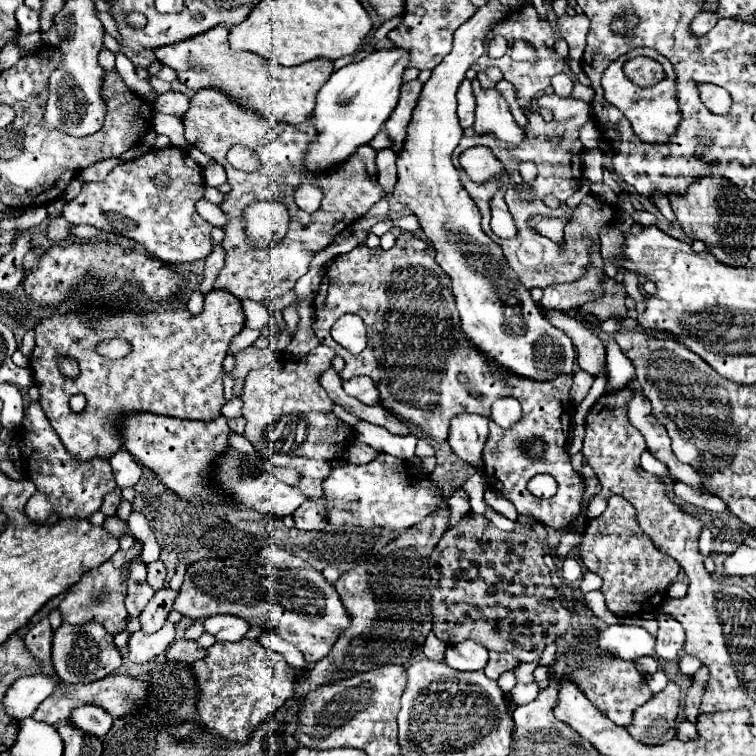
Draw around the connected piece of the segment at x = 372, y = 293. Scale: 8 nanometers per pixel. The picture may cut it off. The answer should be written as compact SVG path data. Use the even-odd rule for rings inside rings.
M408 233L398 235L394 247L388 251L382 247L370 249L362 243L328 263L314 297L316 323L312 329L322 345L330 345L346 361L340 373L344 381L354 375L372 377L374 383L378 383L382 405L418 427L438 445L448 443L448 427L454 415L478 413L490 419L490 407L498 397L516 397L524 409L522 421L512 429L502 429L490 419L490 435L484 447L486 483L492 491L500 491L520 515L532 515L558 531L574 527L586 485L582 475L570 465L570 455L566 453L566 439L574 417L574 405L568 397L572 375L560 375L552 381L534 381L492 363L464 337L456 299L450 289L448 273L436 263L434 249L426 241ZM342 313L364 317L370 327L370 345L360 355L342 349L330 335L332 323L340 319ZM382 317L388 317L388 331L384 329L384 335L378 323ZM458 375L466 375L468 381L460 383ZM468 387L480 391L480 395L472 395ZM530 437L542 437L548 445L544 461L540 463L532 463L520 449ZM532 473L550 473L558 483L558 493L552 499L534 497L528 491Z

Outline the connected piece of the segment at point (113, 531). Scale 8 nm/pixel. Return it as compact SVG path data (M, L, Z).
M106 517L104 529L116 538L120 538L124 533L128 533L128 525L122 523L122 521L116 519L116 517Z

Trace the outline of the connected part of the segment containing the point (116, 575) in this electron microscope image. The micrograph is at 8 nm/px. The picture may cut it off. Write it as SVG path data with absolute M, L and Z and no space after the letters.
M136 541L128 551L118 549L108 561L104 561L100 567L88 571L82 575L82 579L68 589L64 601L60 603L60 611L64 617L64 623L72 623L72 625L82 625L88 621L98 621L106 627L108 633L116 635L118 631L126 629L126 607L124 607L124 597L126 597L126 581L122 577L122 565L132 561L138 553L142 551L142 541Z

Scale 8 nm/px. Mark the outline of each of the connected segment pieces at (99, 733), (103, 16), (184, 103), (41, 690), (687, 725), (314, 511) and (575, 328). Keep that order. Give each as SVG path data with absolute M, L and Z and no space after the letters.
M84 705L84 707L78 707L70 713L72 717L72 723L76 721L76 725L82 729L82 731L88 731L96 737L104 737L108 733L108 729L112 727L112 715L108 715L106 709L98 707L98 705Z
M96 9L96 16L102 21L102 24L104 25L104 28L106 32L111 34L118 43L121 43L122 37L117 31L117 26L115 24L115 20L109 13L101 12Z
M174 91L164 93L154 101L154 111L182 117L188 111L188 97L184 93L174 93Z
M32 675L32 677L20 677L4 695L4 707L8 715L14 719L26 719L34 713L34 709L54 693L56 679L52 675Z
M682 721L682 723L678 723L678 735L676 737L680 741L694 741L694 739L698 739L698 729L690 721Z
M304 501L296 511L294 511L294 525L298 529L306 531L322 531L326 527L326 507L324 503L314 503L314 501Z
M542 309L542 315L548 323L558 327L572 339L572 343L578 347L578 365L584 371L592 375L602 371L602 367L606 365L606 349L596 329L586 327L580 319L560 309Z

